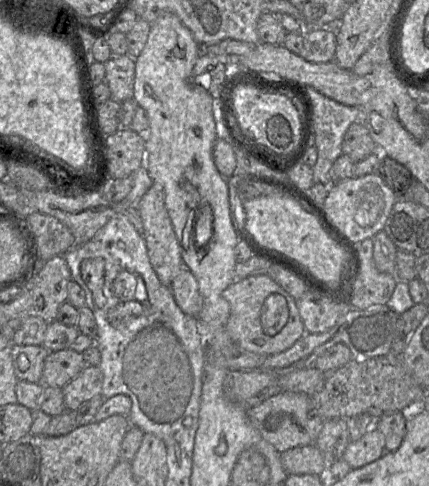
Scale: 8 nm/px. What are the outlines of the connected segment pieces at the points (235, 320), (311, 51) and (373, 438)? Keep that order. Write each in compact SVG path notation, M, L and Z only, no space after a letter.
M267 274L235 280L223 291L223 297L230 306L226 331L232 342L246 351L277 354L306 333L295 299Z
M327 28L304 30L301 57L309 62L326 63L335 59L336 34Z
M372 427L358 441L349 442L342 459L351 469L358 469L376 461L385 452L384 435L376 427Z

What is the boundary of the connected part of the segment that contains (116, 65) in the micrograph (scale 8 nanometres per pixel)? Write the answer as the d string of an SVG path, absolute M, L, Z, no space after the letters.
M128 54L112 56L105 63L105 81L111 92L111 99L123 102L133 98L135 59Z

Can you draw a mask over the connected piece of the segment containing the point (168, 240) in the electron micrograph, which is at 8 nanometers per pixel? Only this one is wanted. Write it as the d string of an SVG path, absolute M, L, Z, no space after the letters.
M153 184L138 202L137 210L143 224L143 238L150 263L161 284L170 287L173 279L183 267L183 263L179 243L165 208L162 188Z

